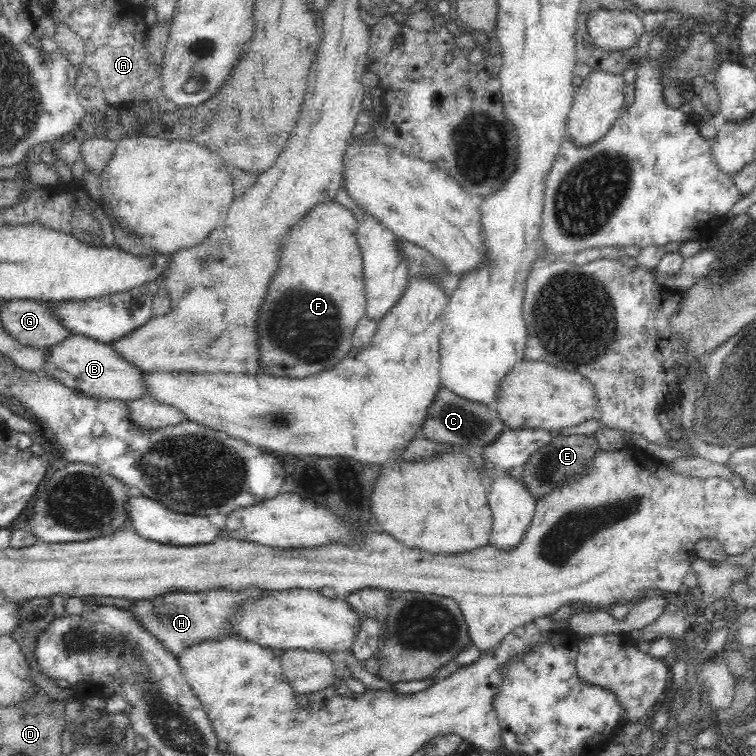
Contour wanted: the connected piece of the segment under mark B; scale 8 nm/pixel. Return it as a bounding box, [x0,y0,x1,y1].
[42,334,144,402]

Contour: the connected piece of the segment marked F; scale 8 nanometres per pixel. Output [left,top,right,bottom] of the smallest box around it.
[254,199,366,379]

